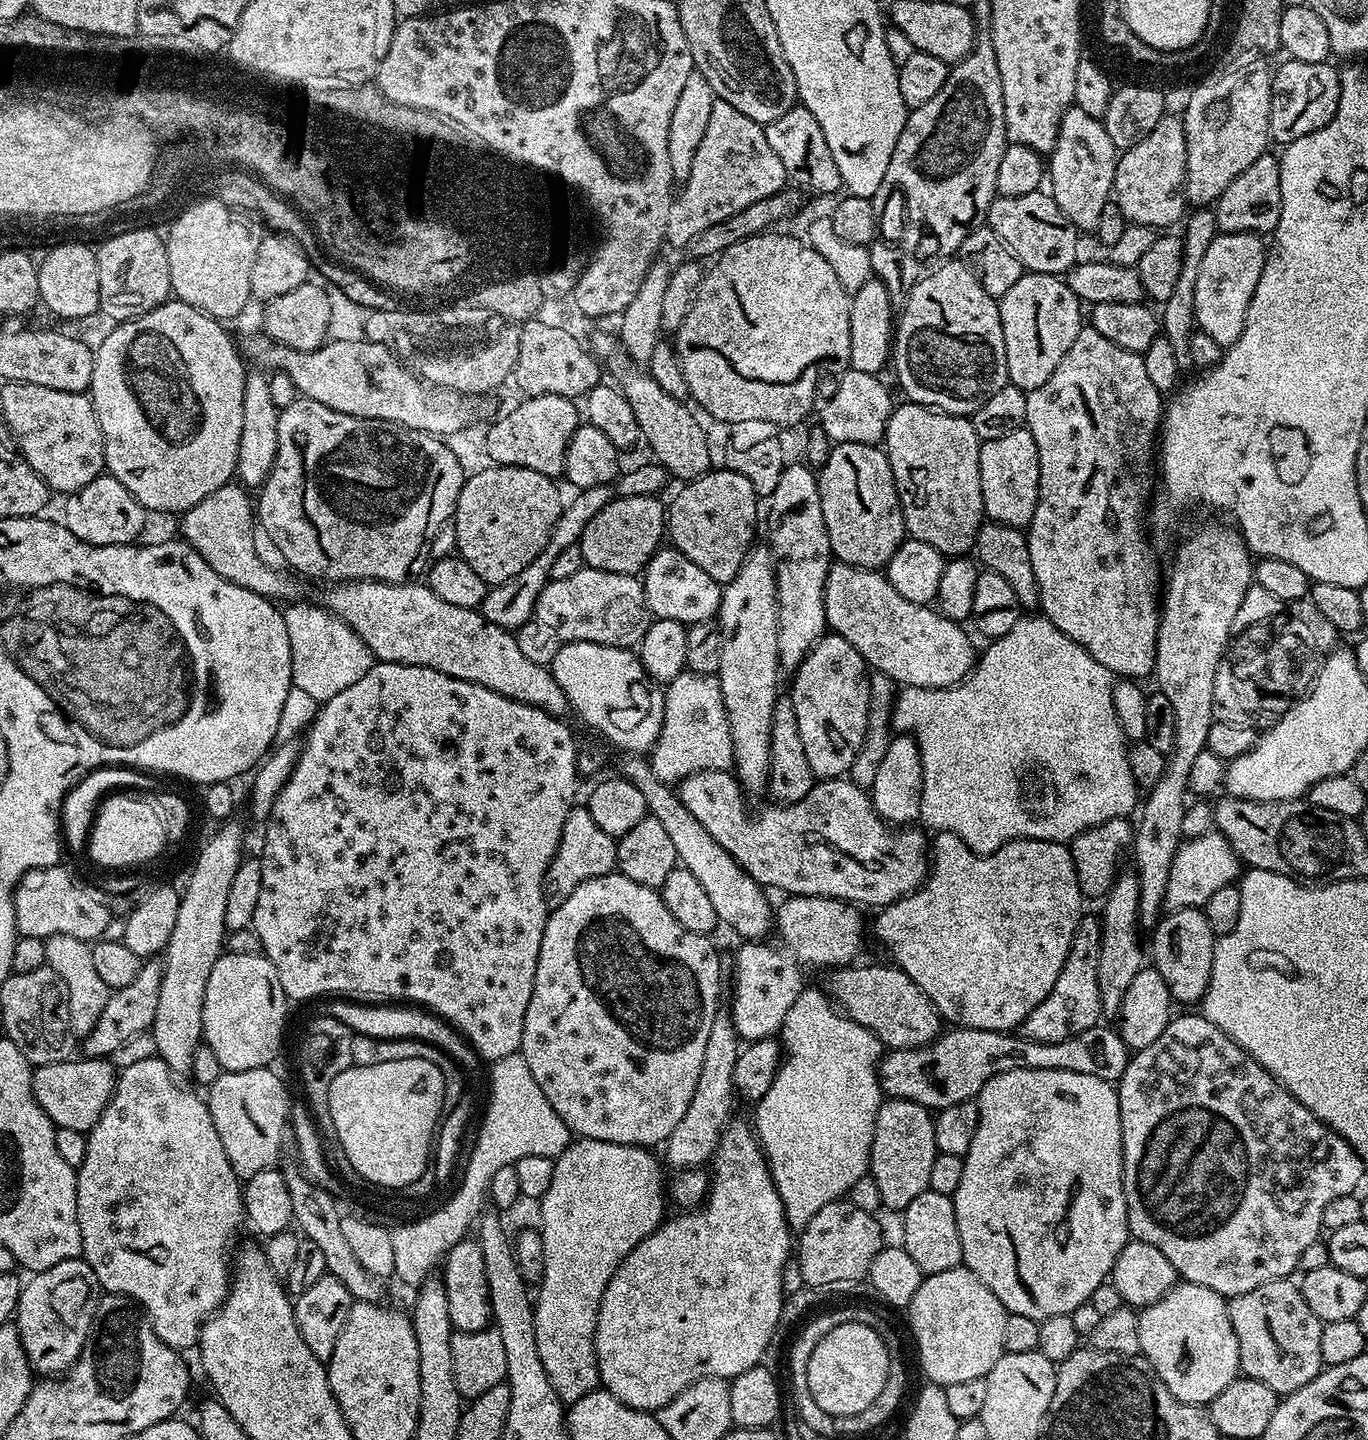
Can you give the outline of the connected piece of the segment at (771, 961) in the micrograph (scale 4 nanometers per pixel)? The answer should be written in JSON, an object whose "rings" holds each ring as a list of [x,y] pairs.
{"rings":[[[760,940],[744,942],[734,958],[732,1002],[728,1018],[737,1037],[745,1043],[775,1037],[782,1029],[786,1014],[806,987],[801,963],[795,953]]]}

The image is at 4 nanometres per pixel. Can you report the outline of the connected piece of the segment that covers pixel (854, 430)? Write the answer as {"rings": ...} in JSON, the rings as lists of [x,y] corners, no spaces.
{"rings":[[[851,367],[845,371],[841,374],[832,397],[820,408],[818,427],[825,432],[829,441],[837,444],[856,440],[860,444],[879,445],[888,425],[888,415],[894,407],[892,396],[880,385],[879,375],[863,373]]]}

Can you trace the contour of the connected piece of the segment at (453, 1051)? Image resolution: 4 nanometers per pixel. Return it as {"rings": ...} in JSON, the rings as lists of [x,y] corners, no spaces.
{"rings":[[[332,1000],[324,1008],[330,1017],[336,1017],[355,1035],[368,1037],[382,1037],[387,1040],[420,1040],[432,1044],[440,1051],[448,1053],[461,1069],[469,1070],[480,1062],[479,1057],[463,1036],[456,1029],[443,1021],[435,1013],[430,1013],[416,1006],[403,1006],[400,1004],[385,1004],[382,1002],[353,1002],[350,1000]]]}

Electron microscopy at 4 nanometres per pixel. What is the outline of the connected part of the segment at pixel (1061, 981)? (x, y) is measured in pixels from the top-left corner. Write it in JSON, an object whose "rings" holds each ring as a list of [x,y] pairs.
{"rings":[[[1088,914],[1081,915],[1076,933],[1072,935],[1072,949],[1058,974],[1058,982],[1046,998],[1024,1019],[1022,1032],[1027,1039],[1042,1042],[1062,1042],[1071,1036],[1097,1027],[1101,1019],[1098,994],[1098,954],[1100,953],[1101,921]]]}

